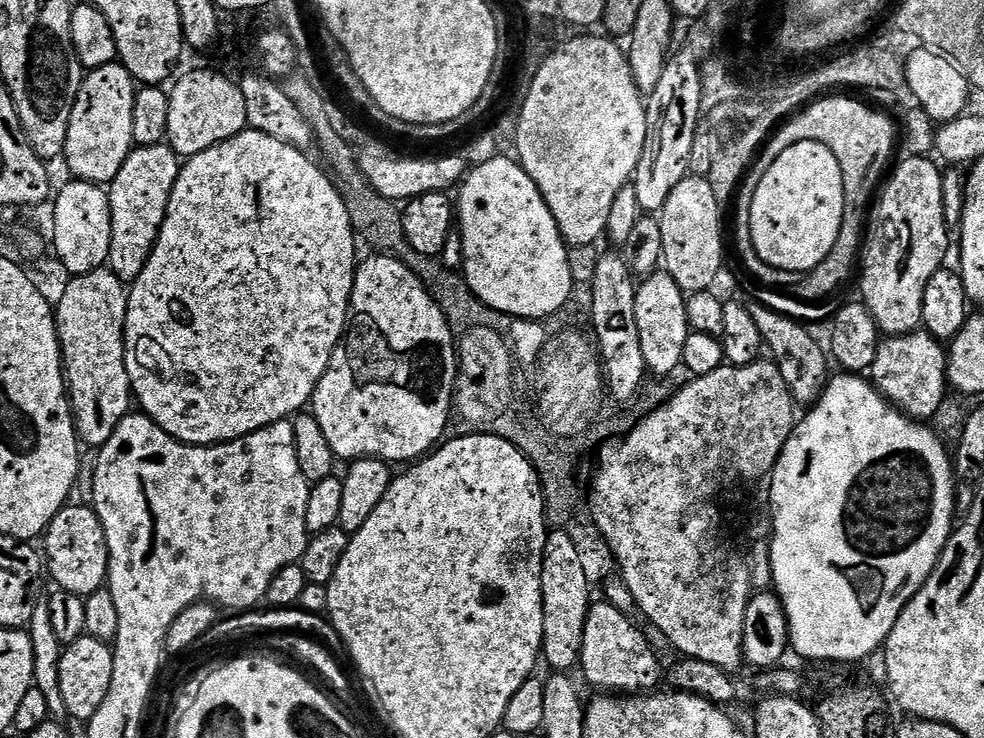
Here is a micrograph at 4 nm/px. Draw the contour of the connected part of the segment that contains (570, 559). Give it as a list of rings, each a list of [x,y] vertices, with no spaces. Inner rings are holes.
[[[568,530],[549,531],[542,562],[542,660],[560,674],[572,670],[568,668],[575,669],[580,663],[586,616],[594,603],[592,592],[588,589],[588,572],[584,569],[584,556],[580,553],[580,548],[570,533],[571,531]]]

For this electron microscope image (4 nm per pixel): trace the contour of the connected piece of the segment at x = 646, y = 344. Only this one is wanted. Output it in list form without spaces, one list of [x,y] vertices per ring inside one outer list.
[[[657,270],[639,281],[634,302],[634,318],[638,318],[638,342],[642,342],[645,369],[656,376],[668,376],[683,365],[682,350],[689,334],[686,318],[686,293],[670,278],[670,274]]]

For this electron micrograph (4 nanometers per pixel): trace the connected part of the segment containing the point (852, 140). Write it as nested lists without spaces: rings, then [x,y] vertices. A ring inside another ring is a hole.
[[[828,96],[825,100],[816,98],[811,103],[816,112],[820,112],[820,120],[804,120],[804,142],[818,142],[840,160],[844,213],[838,238],[834,238],[834,246],[830,246],[830,254],[826,254],[826,258],[822,258],[822,262],[818,262],[818,266],[811,272],[801,275],[794,295],[800,300],[824,300],[851,278],[852,271],[853,276],[857,271],[858,261],[862,256],[862,245],[866,240],[864,219],[867,216],[869,219],[870,205],[885,179],[884,167],[892,156],[892,147],[898,144],[898,132],[897,129],[896,132],[892,129],[891,122],[882,113],[875,112],[874,109],[867,108],[862,101],[851,100],[848,96]],[[848,116],[852,116],[852,120],[848,120]]]

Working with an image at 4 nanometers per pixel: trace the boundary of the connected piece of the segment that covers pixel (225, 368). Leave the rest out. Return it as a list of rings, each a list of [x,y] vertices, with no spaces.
[[[245,130],[239,132],[234,138],[230,138],[226,142],[222,142],[218,146],[214,146],[210,150],[206,150],[202,154],[191,157],[181,167],[178,178],[174,182],[174,190],[170,194],[170,202],[166,210],[166,218],[162,222],[162,230],[160,236],[156,240],[154,250],[150,254],[150,258],[146,262],[146,266],[142,270],[142,274],[138,274],[138,278],[131,281],[130,291],[128,293],[128,313],[126,314],[126,326],[124,327],[124,361],[126,362],[126,370],[128,377],[132,383],[132,394],[137,405],[141,404],[143,415],[151,416],[152,421],[162,430],[166,430],[166,434],[170,434],[176,440],[182,441],[184,444],[199,444],[207,446],[210,444],[224,444],[227,440],[237,440],[246,434],[250,434],[254,430],[262,430],[266,426],[270,426],[279,420],[286,420],[295,417],[301,411],[300,408],[309,403],[312,399],[312,392],[316,388],[316,383],[324,376],[324,371],[328,368],[330,358],[336,349],[336,343],[344,337],[344,330],[348,322],[348,313],[352,302],[352,287],[354,286],[354,278],[358,267],[358,255],[356,256],[357,237],[352,231],[352,223],[350,222],[350,214],[346,210],[346,202],[340,196],[340,191],[332,182],[332,177],[319,163],[312,161],[313,157],[307,152],[300,152],[294,145],[282,142],[278,138],[270,138],[270,134],[264,134],[256,131]]]

